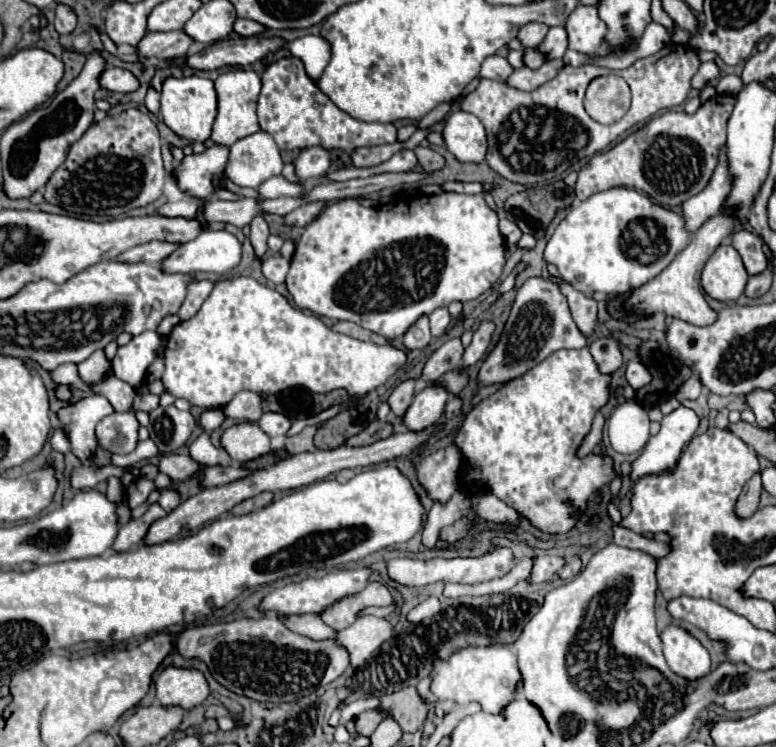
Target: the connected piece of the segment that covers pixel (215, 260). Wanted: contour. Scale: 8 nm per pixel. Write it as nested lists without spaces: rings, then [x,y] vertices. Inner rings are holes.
[[[205,230],[195,240],[181,244],[169,254],[161,268],[167,274],[217,272],[223,274],[235,268],[241,260],[241,242],[225,230]]]

